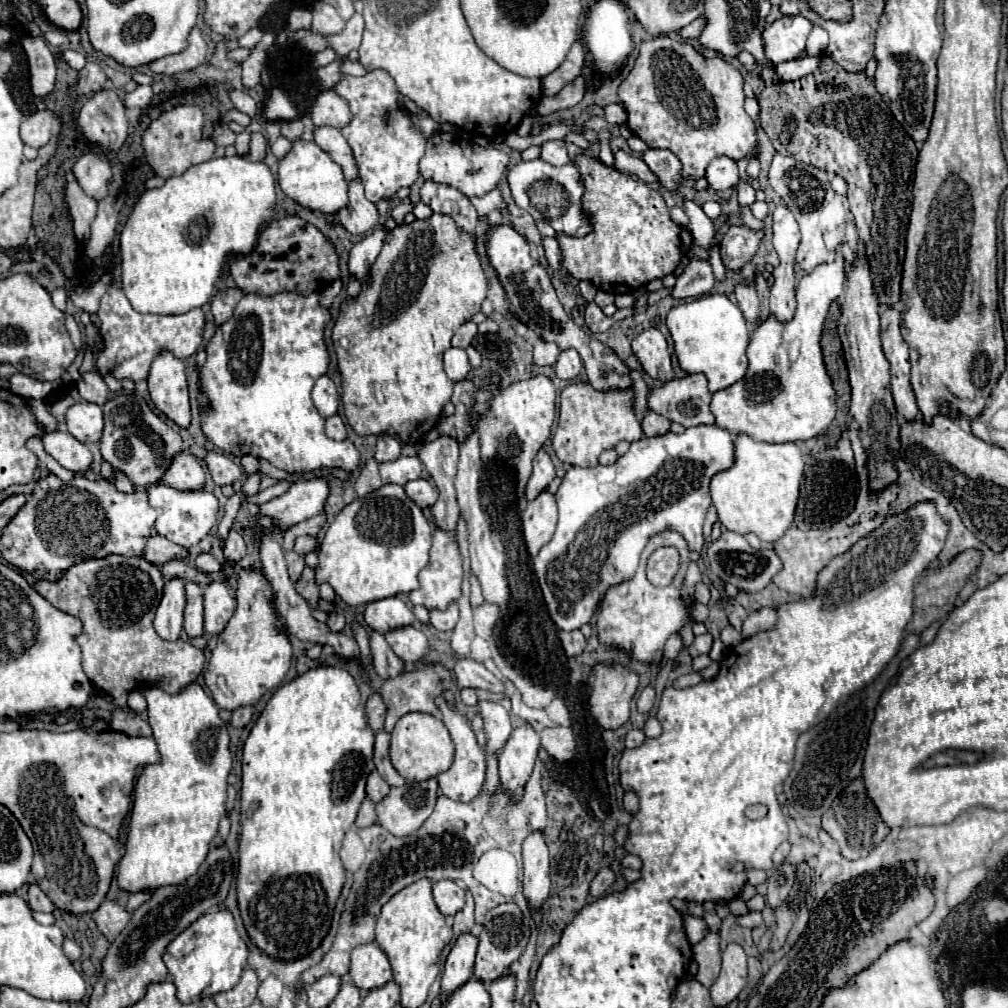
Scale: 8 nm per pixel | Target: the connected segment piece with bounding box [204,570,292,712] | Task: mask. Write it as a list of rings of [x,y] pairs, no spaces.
[[[242,570],[240,572],[240,580],[238,580],[238,590],[236,590],[236,612],[234,616],[230,618],[230,622],[226,624],[224,632],[218,636],[218,644],[216,648],[212,650],[212,656],[208,660],[208,666],[206,666],[206,672],[204,672],[204,678],[206,678],[206,686],[210,688],[212,692],[212,698],[216,702],[218,708],[222,710],[236,710],[240,706],[246,706],[246,704],[256,704],[264,692],[276,688],[282,678],[286,676],[288,668],[290,668],[290,660],[292,660],[292,646],[290,646],[290,640],[286,636],[284,630],[278,630],[274,626],[274,612],[270,608],[270,600],[274,598],[268,582],[264,580],[262,574],[254,572],[254,570]]]

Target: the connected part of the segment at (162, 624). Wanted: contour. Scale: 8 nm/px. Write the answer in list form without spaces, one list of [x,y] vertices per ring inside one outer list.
[[[174,578],[168,580],[164,586],[162,602],[156,610],[154,618],[154,630],[162,640],[174,642],[180,638],[182,632],[182,616],[184,616],[184,582]]]

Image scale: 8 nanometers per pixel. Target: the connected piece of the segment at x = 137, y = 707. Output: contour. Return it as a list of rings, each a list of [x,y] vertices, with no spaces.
[[[132,690],[130,696],[128,696],[128,706],[130,706],[130,710],[134,710],[136,714],[144,712],[144,710],[146,710],[146,698],[144,698],[144,694],[142,694],[140,690]]]

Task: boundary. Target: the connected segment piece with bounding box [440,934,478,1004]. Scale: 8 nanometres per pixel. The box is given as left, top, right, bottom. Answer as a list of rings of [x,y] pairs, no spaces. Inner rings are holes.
[[[462,934],[456,940],[454,948],[450,950],[446,958],[444,974],[442,974],[442,992],[440,992],[442,1004],[448,1000],[452,992],[456,992],[460,986],[464,986],[472,978],[476,946],[478,946],[478,940],[472,934]]]

